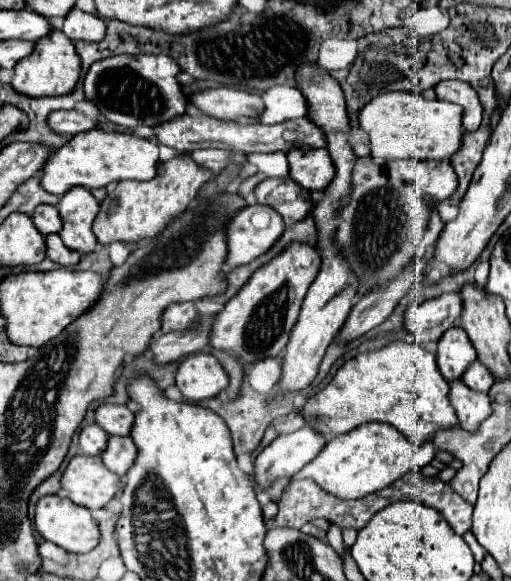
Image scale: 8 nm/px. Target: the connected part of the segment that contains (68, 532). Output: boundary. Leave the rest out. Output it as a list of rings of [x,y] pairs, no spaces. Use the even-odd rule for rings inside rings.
[[[46,495],[40,497],[40,501],[36,503],[36,513],[34,513],[34,525],[36,531],[50,543],[56,543],[58,547],[70,551],[70,553],[88,553],[90,549],[94,549],[98,545],[100,539],[100,531],[96,521],[92,519],[90,511],[86,507],[80,507],[76,503],[72,503],[66,497],[60,495]]]

